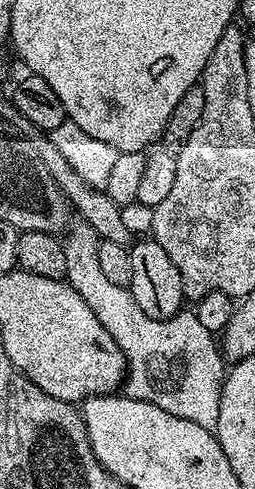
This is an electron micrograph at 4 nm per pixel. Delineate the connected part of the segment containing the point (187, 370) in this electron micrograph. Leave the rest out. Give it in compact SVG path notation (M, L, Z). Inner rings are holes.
M81 224L77 234L64 239L67 256L65 278L87 300L87 308L99 316L99 324L111 332L127 363L123 390L128 397L155 404L171 416L191 420L199 428L216 431L219 424L219 400L225 383L227 363L215 335L199 324L196 313L182 312L174 318L152 318L135 304L128 288L111 284L99 269L99 241L89 225Z

